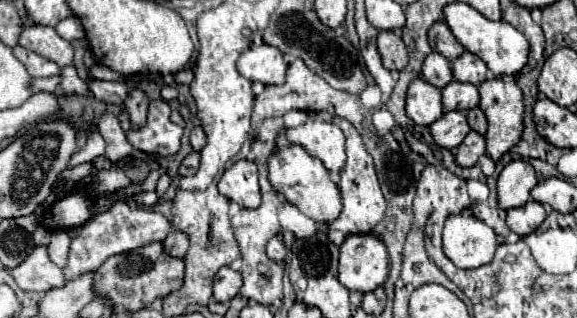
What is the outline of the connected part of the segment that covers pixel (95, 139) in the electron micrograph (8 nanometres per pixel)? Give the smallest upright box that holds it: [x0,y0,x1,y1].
[68,131,106,169]

